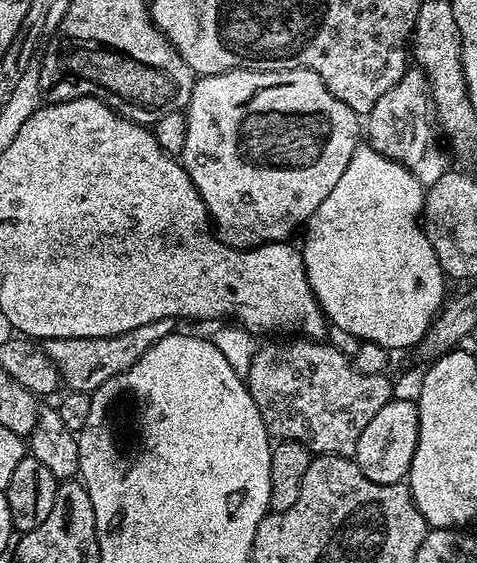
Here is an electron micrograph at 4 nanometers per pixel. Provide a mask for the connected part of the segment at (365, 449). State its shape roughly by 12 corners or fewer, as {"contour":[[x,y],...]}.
{"contour":[[391,399],[356,443],[372,483],[410,475],[418,406]]}

